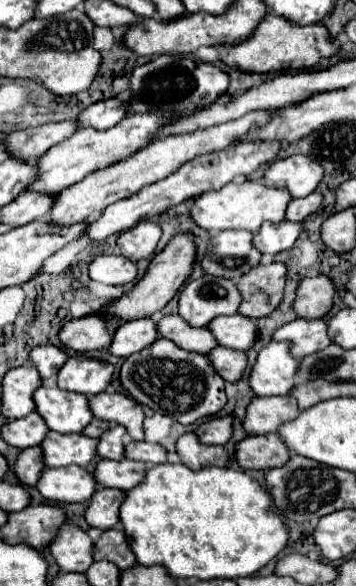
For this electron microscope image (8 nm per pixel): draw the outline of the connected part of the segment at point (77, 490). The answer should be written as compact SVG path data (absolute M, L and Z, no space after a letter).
M61 467L43 469L37 483L39 493L57 503L85 503L95 493L95 477L83 467Z

